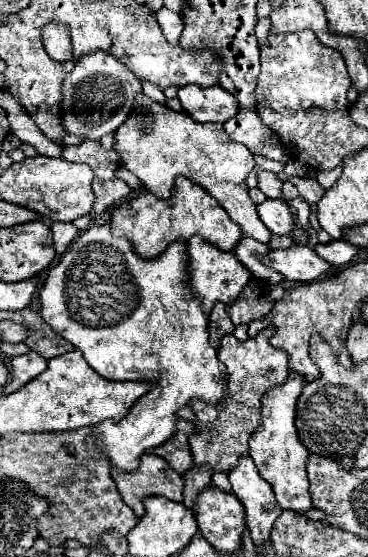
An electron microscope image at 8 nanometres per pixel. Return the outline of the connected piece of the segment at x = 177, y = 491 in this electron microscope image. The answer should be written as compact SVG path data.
M143 453L135 471L111 469L111 477L117 483L123 503L131 507L137 517L145 513L143 499L149 495L163 495L171 501L183 499L183 477L157 455Z

